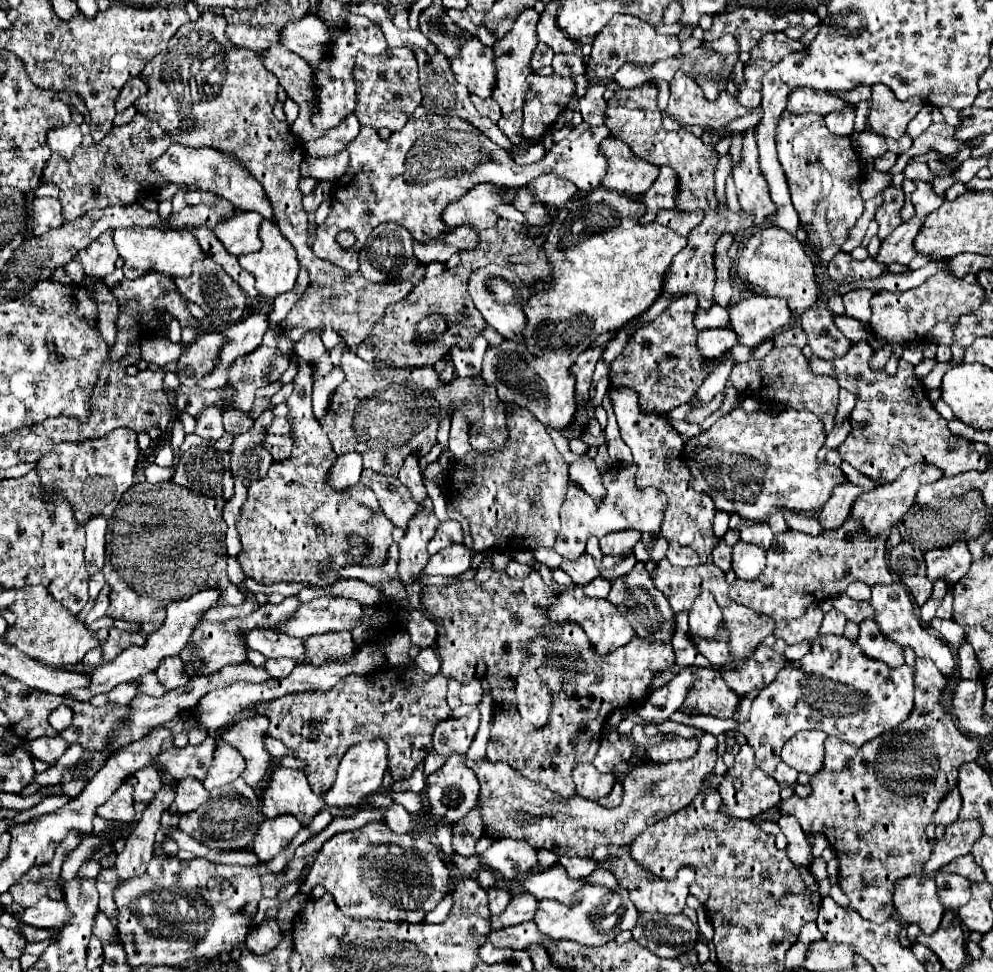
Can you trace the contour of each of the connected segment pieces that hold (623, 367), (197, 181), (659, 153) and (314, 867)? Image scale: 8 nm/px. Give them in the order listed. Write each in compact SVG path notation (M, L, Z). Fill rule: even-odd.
M680 297L672 301L672 305L652 321L652 325L644 325L644 329L638 329L630 337L624 351L610 365L610 387L634 389L644 413L664 415L670 409L688 403L712 371L708 359L696 353L694 347L698 335L692 323L696 307L696 297Z
M174 143L164 151L164 155L160 155L156 161L152 161L150 167L152 167L152 171L158 171L168 183L188 185L188 187L202 189L202 191L212 191L218 197L228 199L236 209L256 211L264 219L274 219L272 203L268 201L262 185L232 155L224 155L224 153L220 153L216 149L208 149L208 147L192 149L192 147Z
M640 85L634 89L622 89L618 91L606 107L606 119L604 125L610 129L610 135L630 145L630 149L654 163L654 165L668 165L678 175L678 193L676 193L676 205L684 211L706 211L714 209L718 205L716 193L714 193L714 173L718 165L718 153L714 145L702 143L700 137L696 137L692 131L682 129L676 133L668 133L662 127L662 113L656 105L656 87Z
M372 823L372 841L358 837L356 831L334 835L314 857L302 891L322 885L342 913L354 919L420 923L444 899L450 869L434 843L430 849L406 849L392 841L398 837L384 823Z

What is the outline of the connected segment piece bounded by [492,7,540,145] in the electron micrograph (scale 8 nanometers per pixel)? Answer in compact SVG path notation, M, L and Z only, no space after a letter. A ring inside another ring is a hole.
M530 7L530 9L524 9L524 13L518 15L514 27L510 29L510 33L504 37L504 39L498 39L492 47L494 51L494 65L496 65L496 87L492 91L492 99L500 105L502 109L502 117L498 121L498 127L502 133L508 135L508 139L514 143L514 145L520 145L522 143L522 123L524 123L524 117L522 117L522 107L524 107L524 97L528 93L528 81L526 77L532 73L528 63L530 63L530 57L532 57L532 51L536 49L538 41L536 41L536 23L538 23L538 17L540 13Z

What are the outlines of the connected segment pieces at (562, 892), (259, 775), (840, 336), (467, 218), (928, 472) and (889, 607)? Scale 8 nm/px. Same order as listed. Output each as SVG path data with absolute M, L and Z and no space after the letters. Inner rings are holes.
M556 863L552 869L530 875L524 881L524 889L532 893L538 901L540 899L554 899L560 903L570 903L576 901L572 895L582 887L582 881L570 881L566 875L566 869Z
M254 715L254 717L242 717L232 727L222 729L220 733L220 737L226 743L230 743L234 749L238 749L240 755L244 757L246 769L242 773L242 779L250 787L256 787L258 783L262 783L262 779L268 777L270 773L272 757L264 747L266 727L268 727L266 717Z
M816 305L802 313L800 323L808 333L808 345L812 347L814 355L822 359L836 359L848 351L850 339L834 325L834 315L824 307Z
M492 183L478 185L476 189L472 189L472 193L468 193L468 197L462 197L460 201L448 205L448 209L444 211L444 223L452 225L452 229L460 225L472 225L478 231L496 225L498 213L494 211L494 207L508 203L502 197L502 191L508 189L510 187Z
M912 465L912 467L904 469L904 473L896 481L886 483L886 485L878 485L874 491L862 493L853 504L850 517L862 521L864 529L868 531L868 537L878 537L878 533L882 533L884 529L898 525L902 515L914 505L914 499L916 499L916 493L918 493L920 485L934 483L940 477L942 477L940 469L936 469L932 465Z
M892 583L892 585L874 585L872 587L872 597L870 597L870 605L876 611L876 623L880 625L880 631L890 637L896 643L902 645L910 645L916 653L916 657L928 657L934 661L934 665L944 673L944 675L954 675L956 669L956 661L952 657L952 651L946 643L942 643L938 639L936 633L922 629L920 625L920 617L916 613L916 607L912 605L912 599L908 597L908 591L904 589L904 585L900 583Z

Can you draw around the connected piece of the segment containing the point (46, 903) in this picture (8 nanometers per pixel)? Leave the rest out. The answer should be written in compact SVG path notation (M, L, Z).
M40 897L40 901L34 907L28 907L24 909L24 913L16 913L14 917L26 925L48 927L58 931L60 925L64 925L64 917L68 917L68 909L62 899Z

